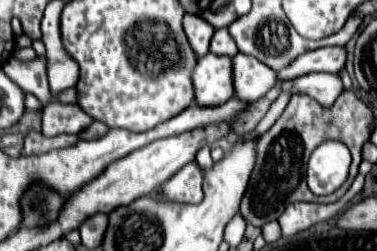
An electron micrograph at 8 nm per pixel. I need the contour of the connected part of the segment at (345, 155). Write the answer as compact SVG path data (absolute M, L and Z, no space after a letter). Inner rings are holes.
M323 142L313 150L309 158L307 184L309 190L317 196L333 194L349 174L351 154L349 148L341 142Z

